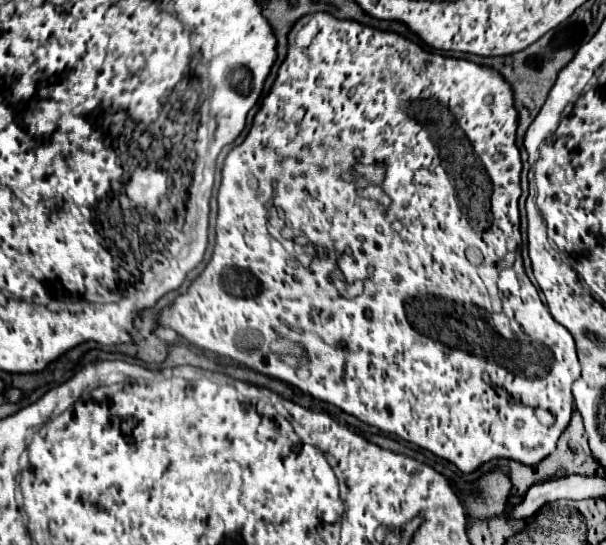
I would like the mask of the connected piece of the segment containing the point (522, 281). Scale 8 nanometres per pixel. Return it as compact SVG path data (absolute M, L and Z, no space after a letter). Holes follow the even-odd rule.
M328 11L314 13L314 19L318 23L318 33L314 35L312 43L308 47L294 47L292 43L288 43L286 59L280 65L276 81L272 83L268 95L262 99L262 105L254 115L246 139L238 147L234 147L224 159L222 181L218 187L220 207L216 217L216 245L210 261L186 291L158 313L156 323L160 327L174 329L192 347L216 353L220 357L228 357L264 375L278 377L314 399L340 407L344 413L360 419L366 425L374 425L386 433L394 433L404 441L410 441L442 459L448 459L462 473L472 473L492 459L514 459L524 465L538 465L556 449L556 441L570 423L574 411L570 387L580 377L580 365L576 359L574 339L562 325L552 319L550 311L540 301L538 289L530 283L524 271L522 255L518 249L522 241L518 211L522 163L520 151L514 143L518 129L518 111L514 107L514 93L510 83L492 67L476 65L466 59L432 55L418 43L410 41L408 37L396 31L374 29L352 19L336 19ZM354 159L360 159L362 163L354 163ZM358 179L368 181L368 185L356 189L354 183ZM356 191L363 198L375 199L384 207L391 204L392 197L392 207L384 209L374 201L360 199ZM274 205L280 205L282 209L282 213L276 211L276 219ZM394 217L402 219L404 233L394 233L390 229L390 221ZM294 233L298 235L298 243L306 251L296 249L300 245L294 245ZM468 247L480 249L484 257L482 267L490 265L496 269L494 279L482 279L480 267L464 259L464 251ZM292 287L298 287L298 297L292 297Z

